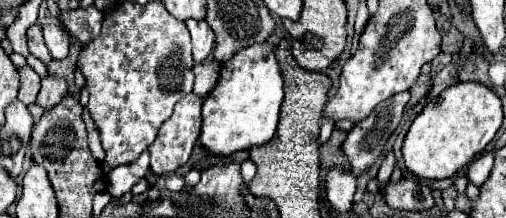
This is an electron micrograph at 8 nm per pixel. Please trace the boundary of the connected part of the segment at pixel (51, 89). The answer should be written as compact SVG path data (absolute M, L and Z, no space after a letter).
M49 73L47 77L41 79L41 91L37 95L37 103L43 107L43 109L51 109L55 107L67 93L67 83L65 79Z

